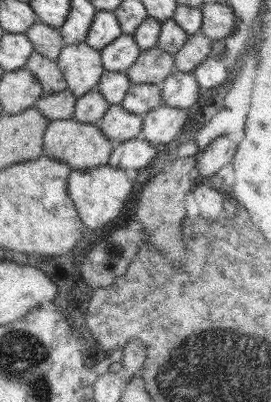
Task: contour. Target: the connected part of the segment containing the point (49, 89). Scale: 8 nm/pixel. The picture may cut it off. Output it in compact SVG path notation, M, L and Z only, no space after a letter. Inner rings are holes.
M32 52L24 69L32 72L38 79L44 94L58 93L67 89L67 82L56 60L52 61L39 53Z

